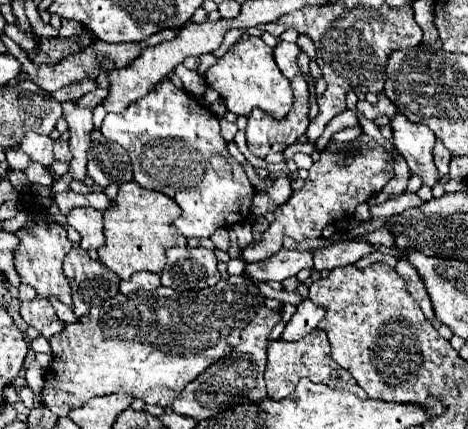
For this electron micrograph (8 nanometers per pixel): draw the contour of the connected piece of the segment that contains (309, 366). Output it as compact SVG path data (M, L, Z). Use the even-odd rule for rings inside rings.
M320 329L312 331L310 335L306 335L304 339L296 341L296 343L278 339L278 341L272 341L268 347L268 367L266 367L264 379L266 379L270 399L286 399L290 395L290 385L296 385L302 377L308 377L314 383L328 385L330 389L336 389L336 391L356 393L358 397L366 399L364 389L358 387L358 383L352 379L352 375L346 369L342 369L338 363L332 361L328 337Z

